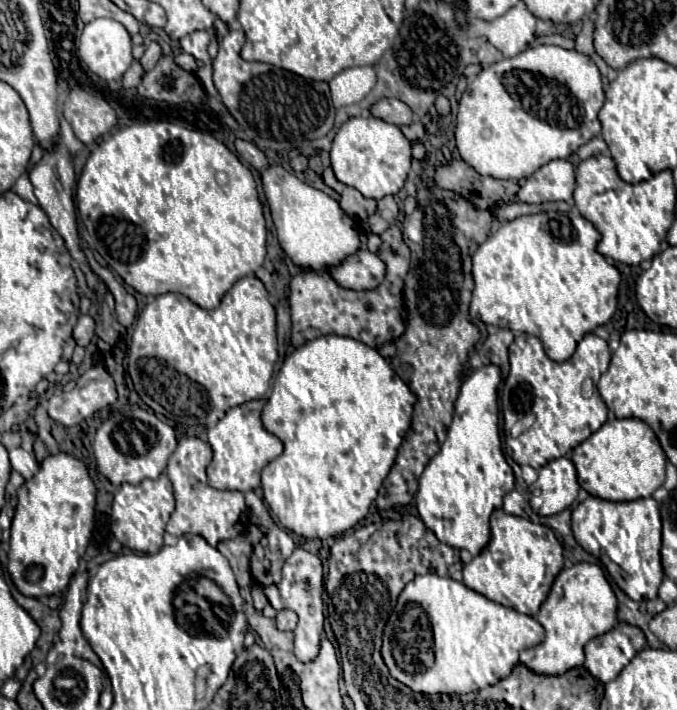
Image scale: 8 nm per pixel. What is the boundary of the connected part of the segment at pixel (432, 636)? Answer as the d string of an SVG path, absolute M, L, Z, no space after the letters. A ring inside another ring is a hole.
M430 572L430 574L424 574L424 576L414 576L414 580L408 582L406 588L402 590L402 594L398 596L398 602L396 602L396 606L394 606L386 626L384 626L384 632L382 632L382 658L384 658L390 674L414 692L422 692L422 694L468 694L468 692L476 692L480 688L486 688L486 686L496 684L498 680L506 678L510 674L510 670L518 664L518 652L524 650L524 648L536 646L542 640L544 640L544 628L534 616L526 616L526 614L516 612L514 608L506 608L502 604L496 604L496 602L488 600L486 596L466 588L462 582L456 582L452 578L442 578L442 576Z

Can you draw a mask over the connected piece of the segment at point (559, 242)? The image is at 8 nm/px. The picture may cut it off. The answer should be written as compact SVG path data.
M578 210L570 212L538 212L530 216L514 218L502 224L472 256L474 290L470 316L498 328L510 328L524 334L534 334L542 340L548 358L554 362L568 360L584 334L596 326L606 324L616 312L620 272L598 254L596 244L600 232L580 216Z

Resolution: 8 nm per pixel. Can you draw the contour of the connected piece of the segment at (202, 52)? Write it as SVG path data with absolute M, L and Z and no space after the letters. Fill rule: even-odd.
M202 30L202 32L192 32L192 34L184 36L184 38L180 40L180 46L182 46L182 52L192 54L196 60L200 60L200 62L204 62L204 64L210 64L212 60L210 60L210 56L208 56L208 52L206 52L208 42L210 42L210 32L204 32L204 30Z

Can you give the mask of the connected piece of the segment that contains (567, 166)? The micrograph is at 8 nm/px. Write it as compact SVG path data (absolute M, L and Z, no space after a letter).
M552 160L538 168L530 178L526 178L520 184L518 190L518 200L526 204L540 204L540 202L572 202L572 192L574 192L574 166L568 160Z

